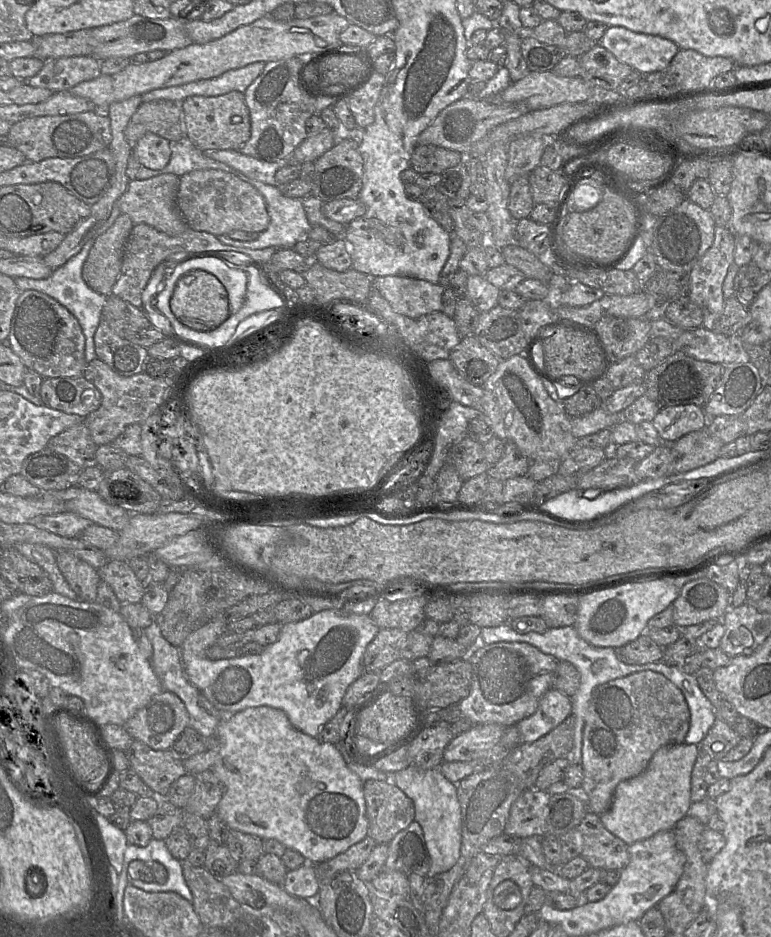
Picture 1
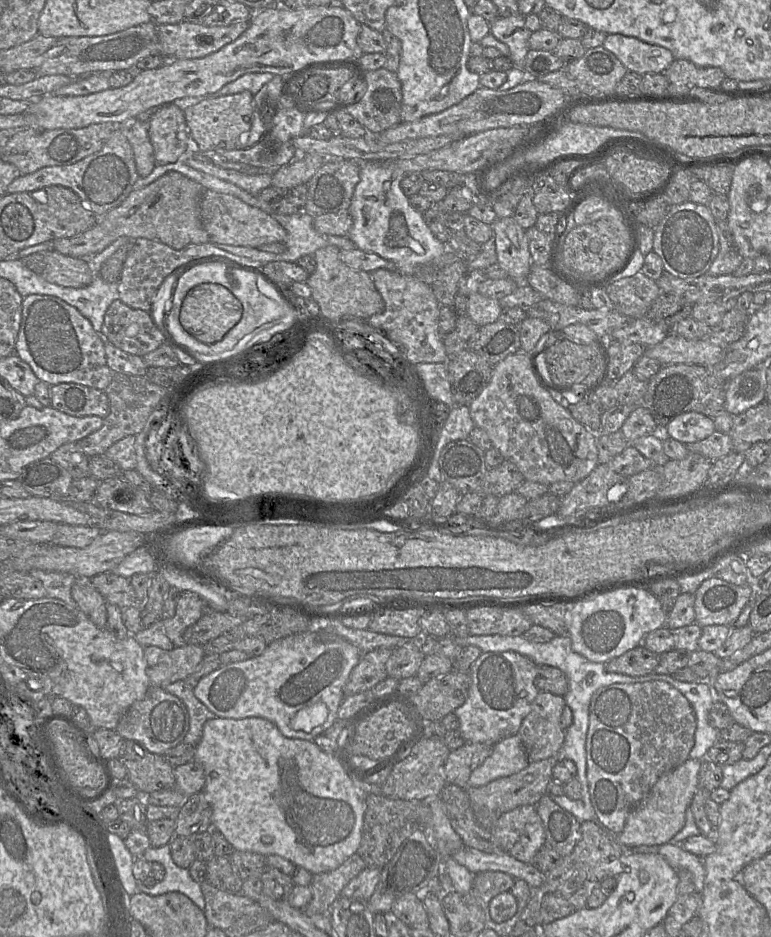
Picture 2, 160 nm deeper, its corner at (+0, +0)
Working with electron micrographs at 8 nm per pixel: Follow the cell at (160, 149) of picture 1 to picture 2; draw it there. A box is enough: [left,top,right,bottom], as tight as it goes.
[147,104,190,165]

